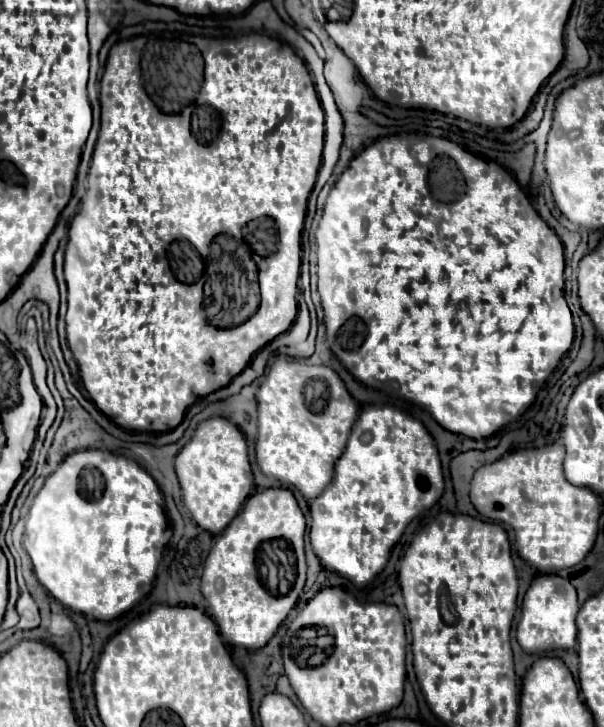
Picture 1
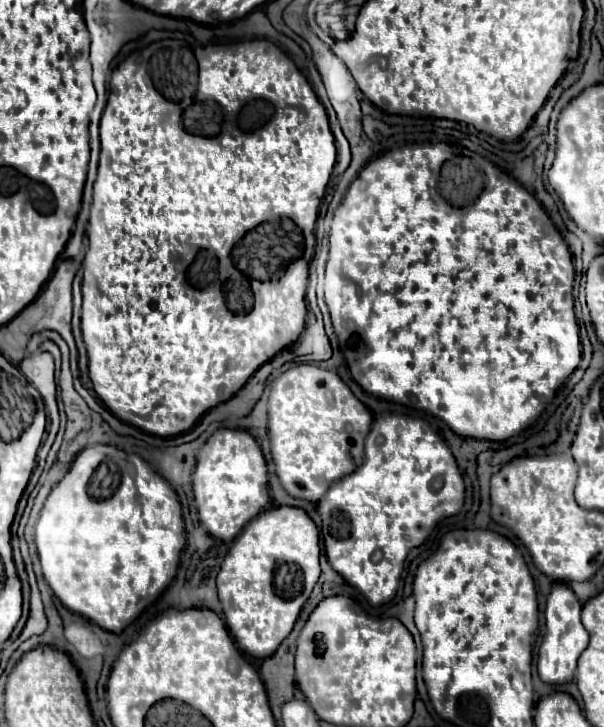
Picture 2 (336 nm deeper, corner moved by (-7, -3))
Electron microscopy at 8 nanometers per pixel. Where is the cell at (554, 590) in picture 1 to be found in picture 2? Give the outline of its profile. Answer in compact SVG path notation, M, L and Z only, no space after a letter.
M566 583L552 585L544 609L546 633L538 649L538 675L544 683L566 683L574 677L578 657L584 651L584 647L588 647L588 631L584 631L584 625L580 621L580 611L582 605Z

